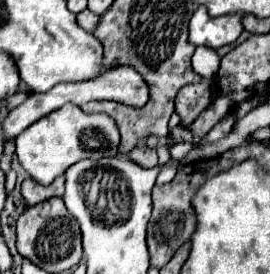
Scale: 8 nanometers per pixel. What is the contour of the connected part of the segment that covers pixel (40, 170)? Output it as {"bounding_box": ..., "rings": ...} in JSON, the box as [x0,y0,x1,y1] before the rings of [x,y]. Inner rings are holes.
{"bounding_box":[17,104,119,186],"rings":[[[65,104],[57,112],[51,112],[49,116],[43,116],[37,120],[37,124],[31,124],[17,136],[17,158],[25,172],[39,184],[49,186],[57,176],[61,176],[71,164],[83,160],[83,158],[103,158],[103,156],[117,156],[119,146],[119,130],[111,116],[107,114],[85,114],[75,104]],[[85,130],[97,130],[107,136],[107,146],[101,146],[99,150],[89,150],[87,146],[81,146],[81,134]]]}

